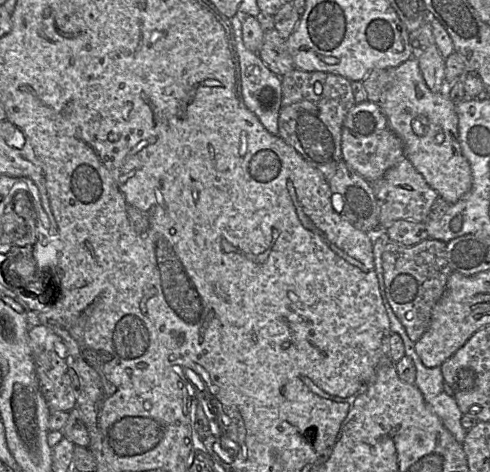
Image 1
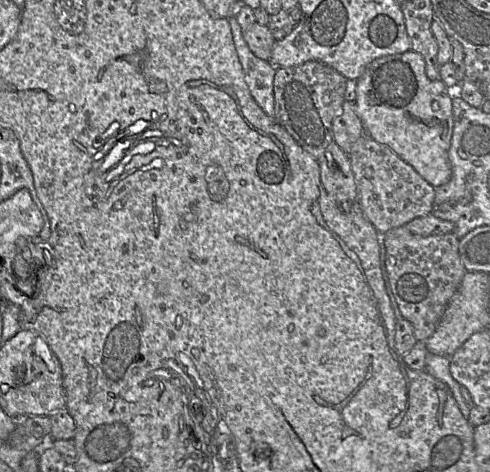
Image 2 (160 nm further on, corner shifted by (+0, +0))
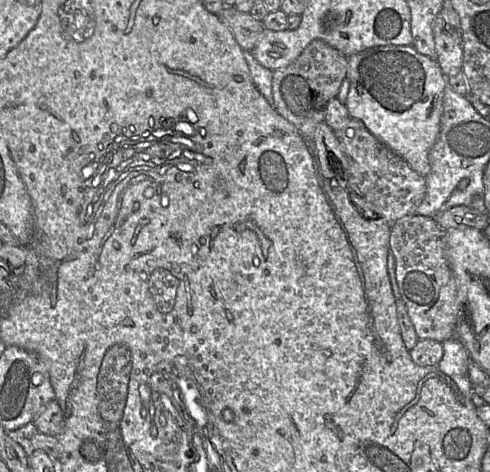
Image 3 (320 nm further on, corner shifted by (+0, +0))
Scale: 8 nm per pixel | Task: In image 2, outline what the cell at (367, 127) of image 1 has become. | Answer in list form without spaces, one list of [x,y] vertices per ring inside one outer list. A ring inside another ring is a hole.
[[[344,101],[332,123],[333,141],[349,155],[353,144],[365,133],[355,101]]]

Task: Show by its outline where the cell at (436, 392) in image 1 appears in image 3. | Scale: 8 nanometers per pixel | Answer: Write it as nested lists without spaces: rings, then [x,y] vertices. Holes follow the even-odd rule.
[[[455,337],[444,341],[442,345],[443,357],[436,367],[450,377],[460,391],[467,398],[470,398],[474,388],[468,376],[470,362],[473,362],[469,352],[461,341]]]

